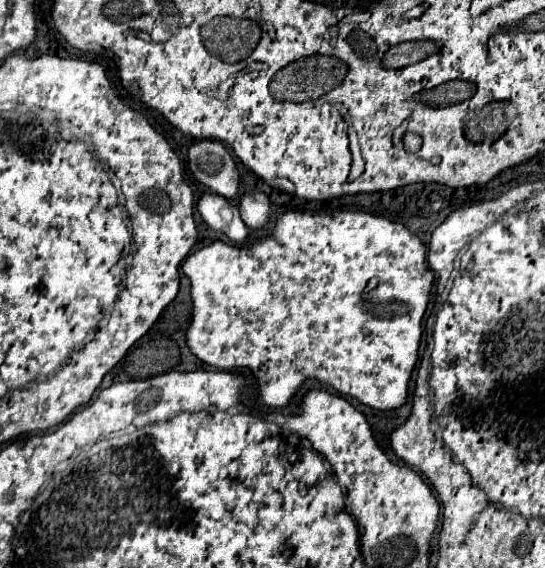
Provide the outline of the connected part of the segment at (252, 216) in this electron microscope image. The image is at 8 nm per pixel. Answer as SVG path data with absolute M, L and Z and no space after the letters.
M254 191L240 197L240 215L250 229L262 229L270 221L270 201L264 193Z

